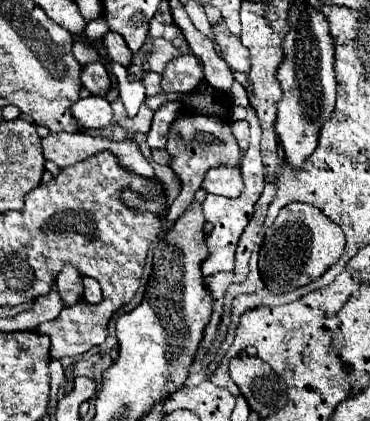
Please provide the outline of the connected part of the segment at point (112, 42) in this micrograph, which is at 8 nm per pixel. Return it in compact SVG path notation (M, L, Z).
M106 32L104 38L102 38L102 42L104 42L104 46L106 46L108 56L110 56L112 62L120 62L122 66L128 66L130 64L132 52L130 52L130 48L126 46L126 42L124 42L124 38L120 34Z

